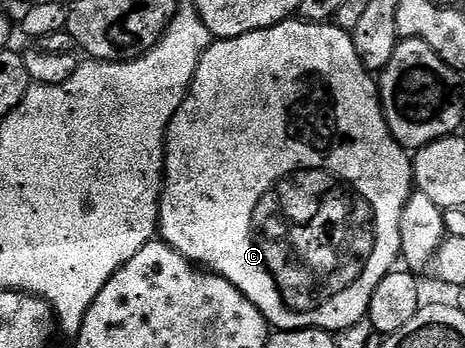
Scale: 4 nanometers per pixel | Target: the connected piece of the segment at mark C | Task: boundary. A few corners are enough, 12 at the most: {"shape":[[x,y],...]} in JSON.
{"shape":[[351,33],[213,41],[159,237],[277,331],[367,319],[412,158]]}

